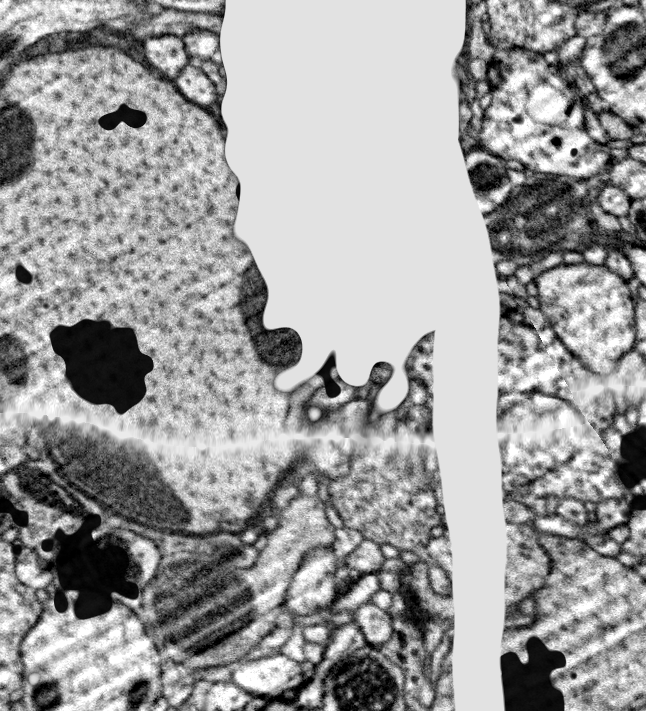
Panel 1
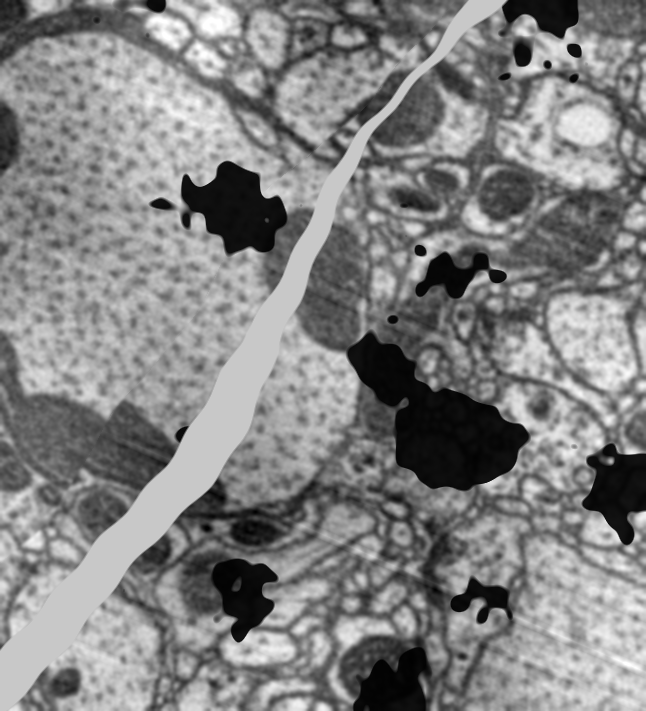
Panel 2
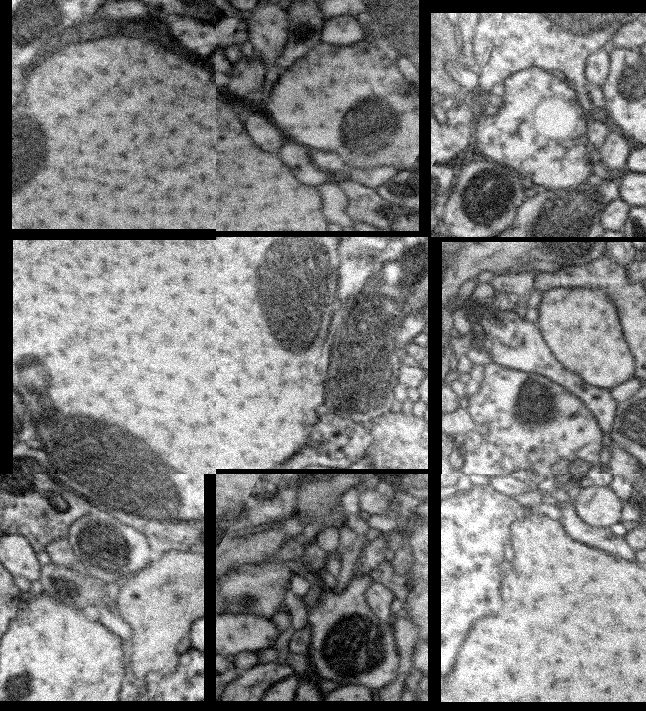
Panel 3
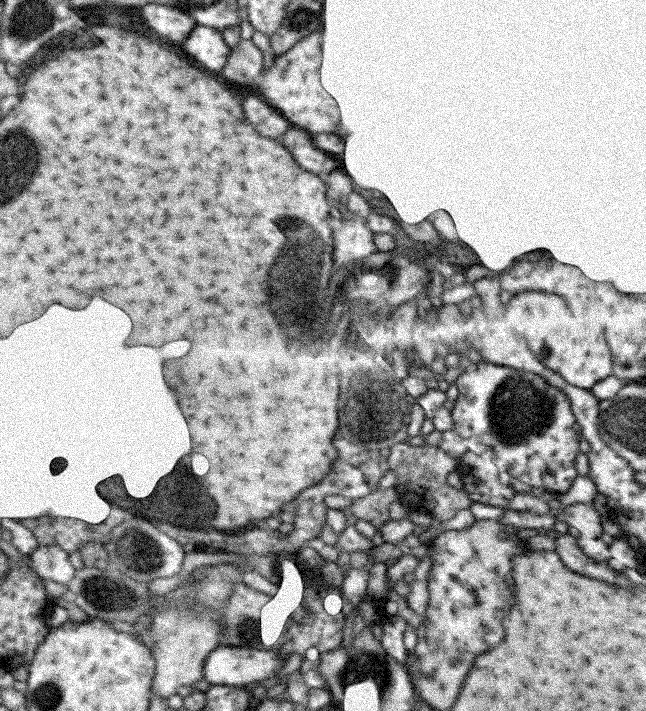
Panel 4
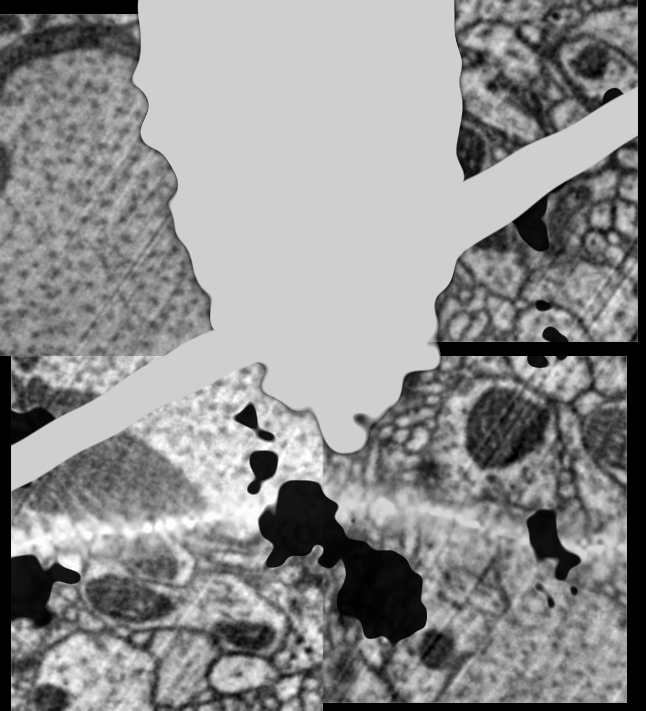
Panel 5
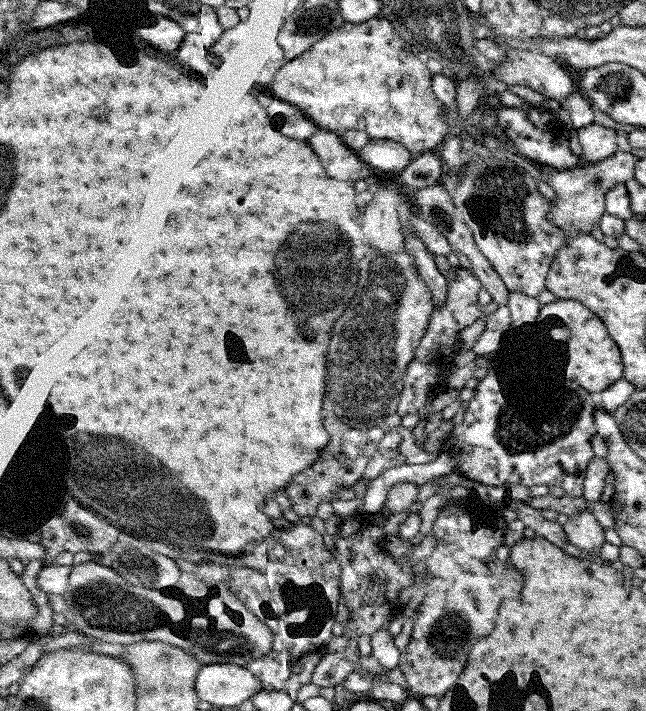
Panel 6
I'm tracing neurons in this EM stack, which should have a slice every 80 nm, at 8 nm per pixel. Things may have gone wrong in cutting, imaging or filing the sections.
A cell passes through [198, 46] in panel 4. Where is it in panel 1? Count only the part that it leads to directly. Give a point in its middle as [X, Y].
[195, 85]

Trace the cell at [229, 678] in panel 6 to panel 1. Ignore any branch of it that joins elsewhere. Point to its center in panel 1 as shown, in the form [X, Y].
[271, 676]

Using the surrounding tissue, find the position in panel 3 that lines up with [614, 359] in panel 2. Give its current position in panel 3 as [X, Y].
[610, 353]

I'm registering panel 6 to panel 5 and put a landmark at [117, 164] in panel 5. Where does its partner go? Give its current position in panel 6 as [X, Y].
[131, 160]

